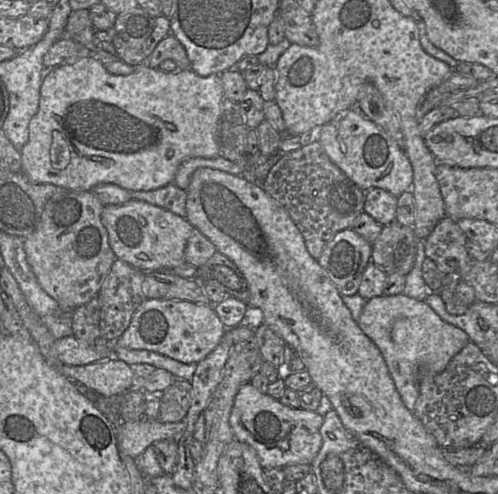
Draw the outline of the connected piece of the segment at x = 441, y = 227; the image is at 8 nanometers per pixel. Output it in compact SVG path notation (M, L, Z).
M445 216L424 241L426 258L447 274L461 276L472 262L466 250L467 237L457 223Z

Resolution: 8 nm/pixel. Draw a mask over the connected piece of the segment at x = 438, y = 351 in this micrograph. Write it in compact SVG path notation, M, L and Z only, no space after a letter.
M403 293L368 299L357 324L380 350L395 387L409 411L414 411L419 396L419 367L425 367L434 374L441 373L452 357L470 341L462 329L442 320L426 302Z

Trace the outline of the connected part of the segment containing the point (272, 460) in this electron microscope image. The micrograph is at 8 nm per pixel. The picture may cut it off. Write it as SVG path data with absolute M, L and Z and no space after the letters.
M247 383L235 396L229 424L236 440L255 449L263 469L283 469L289 465L311 465L322 445L320 428L323 419L316 411L284 405Z

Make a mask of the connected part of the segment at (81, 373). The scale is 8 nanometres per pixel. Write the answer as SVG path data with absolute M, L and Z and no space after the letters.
M116 355L85 365L62 365L59 371L68 379L104 396L121 394L131 389L134 382L130 365Z

